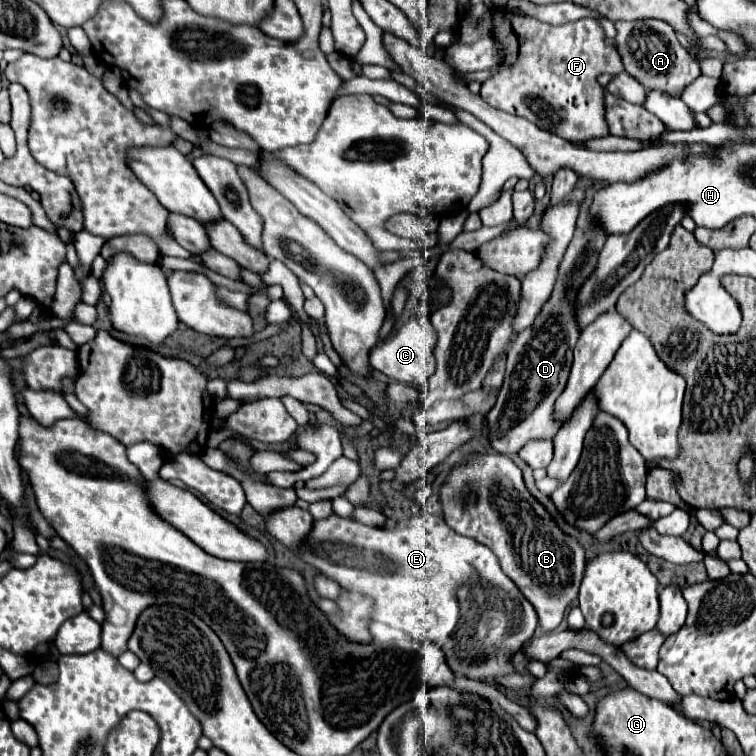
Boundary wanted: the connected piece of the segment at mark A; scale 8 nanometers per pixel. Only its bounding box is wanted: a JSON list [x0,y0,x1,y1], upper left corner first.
[615,20,701,96]

